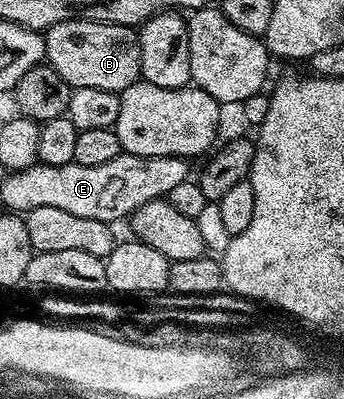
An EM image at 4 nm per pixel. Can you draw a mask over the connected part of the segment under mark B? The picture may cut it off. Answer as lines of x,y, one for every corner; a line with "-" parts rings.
72,17
44,30
45,61
66,81
70,89
96,87
99,91
120,94
141,80
138,30
106,21

